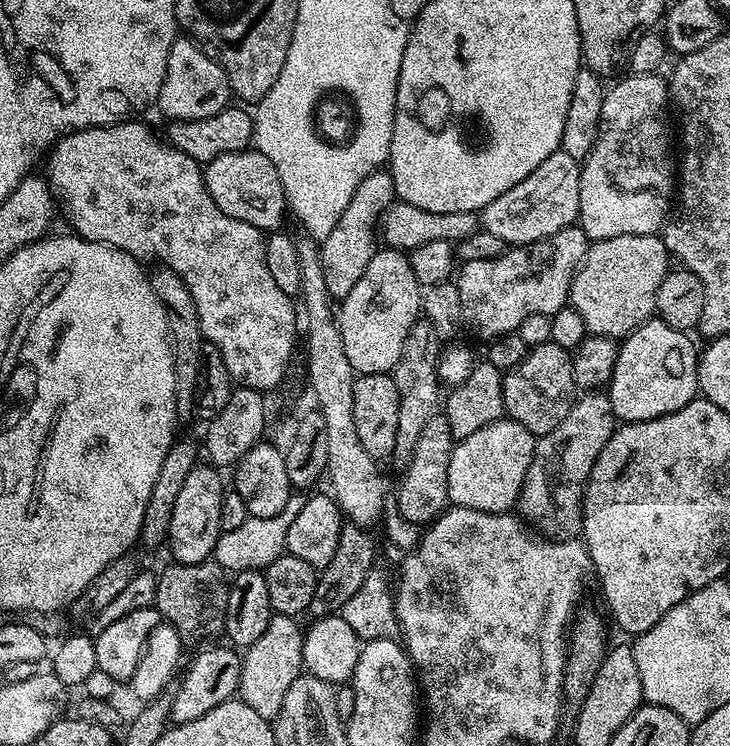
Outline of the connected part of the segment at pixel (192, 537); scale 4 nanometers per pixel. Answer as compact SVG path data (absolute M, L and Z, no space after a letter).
M204 462L197 463L190 474L186 474L186 482L182 482L182 490L174 502L174 514L170 514L170 530L166 541L166 548L172 551L171 559L175 563L200 564L213 555L221 536L220 515L226 491L225 477L223 480L219 475L223 476L215 467Z

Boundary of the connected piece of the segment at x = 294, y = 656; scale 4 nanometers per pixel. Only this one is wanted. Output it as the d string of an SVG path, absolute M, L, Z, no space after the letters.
M273 615L270 626L266 626L262 633L262 638L258 638L258 642L254 642L242 652L239 699L269 722L275 721L276 715L282 710L286 690L290 690L294 678L302 675L304 632L296 624L299 623L291 616Z

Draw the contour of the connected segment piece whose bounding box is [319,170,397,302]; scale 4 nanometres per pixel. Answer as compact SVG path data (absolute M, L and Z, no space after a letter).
M391 171L371 172L366 178L362 178L358 190L354 190L354 198L350 198L350 206L346 206L342 218L338 218L338 226L334 226L334 230L330 230L330 234L326 234L326 238L319 241L322 278L326 278L326 290L332 295L333 301L344 300L346 294L350 294L350 290L354 290L358 278L362 278L362 274L366 274L366 266L370 266L370 258L374 258L374 254L378 251L378 225L384 219L384 212L396 199L396 187L392 181Z

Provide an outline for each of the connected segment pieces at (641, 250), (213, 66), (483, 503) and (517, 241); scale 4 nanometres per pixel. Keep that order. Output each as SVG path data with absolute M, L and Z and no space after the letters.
M622 234L618 238L597 240L584 255L584 262L576 271L572 280L571 307L582 314L582 322L586 322L589 333L594 336L610 336L623 338L629 336L635 328L653 319L656 310L658 286L662 286L662 278L670 270L670 253L659 235L643 236L642 234Z
M177 35L170 46L170 58L166 58L166 78L162 78L158 97L158 105L168 115L167 119L174 121L214 118L214 114L229 107L232 99L232 87L226 78L226 70L222 70L217 60L207 56L191 36Z
M507 416L495 420L453 445L447 471L449 501L455 507L507 513L520 496L522 482L533 460L536 438Z
M564 151L550 154L534 174L522 178L518 186L506 190L502 198L494 198L482 210L483 231L502 238L505 246L533 244L558 230L571 228L580 218L581 161L570 158Z

